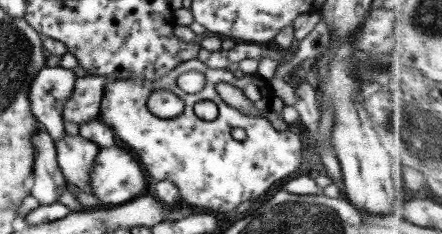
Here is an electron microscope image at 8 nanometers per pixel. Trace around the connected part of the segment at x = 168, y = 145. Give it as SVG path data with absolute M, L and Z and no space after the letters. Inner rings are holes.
M198 58L186 61L175 67L170 74L162 77L160 80L148 81L144 80L119 80L114 79L110 83L106 83L102 91L101 107L98 119L102 124L111 127L116 137L130 147L136 157L140 159L142 168L148 173L152 179L162 181L168 179L172 181L178 189L180 195L186 203L190 205L200 205L200 207L208 207L214 211L230 211L234 207L238 207L242 201L248 199L256 199L262 193L266 193L274 183L282 181L284 177L293 174L300 165L302 165L302 141L299 135L296 135L280 125L276 119L276 109L278 103L270 88L269 79L260 78L258 75L245 75L242 79L237 79L229 70L210 69L205 63ZM199 72L204 73L206 84L200 93L188 94L177 87L177 80L182 73ZM218 83L228 83L237 87L246 95L246 99L254 104L256 112L265 110L266 115L244 115L238 109L234 109L222 101L216 92ZM154 90L168 90L184 102L184 111L174 119L160 119L156 115L152 115L148 110L148 98ZM207 100L214 102L218 106L218 117L214 121L204 121L199 119L194 111L194 104ZM240 127L246 132L245 141L236 141L231 133L232 129Z

